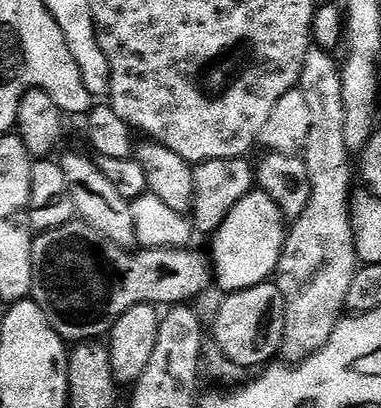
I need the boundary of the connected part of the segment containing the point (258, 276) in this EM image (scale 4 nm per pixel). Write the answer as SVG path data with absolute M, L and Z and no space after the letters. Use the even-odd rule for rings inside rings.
M254 189L230 211L222 226L212 237L212 251L210 257L213 262L213 276L215 284L219 285L223 294L252 288L256 284L267 282L276 272L277 263L284 247L286 225L279 208L268 195L259 189Z

